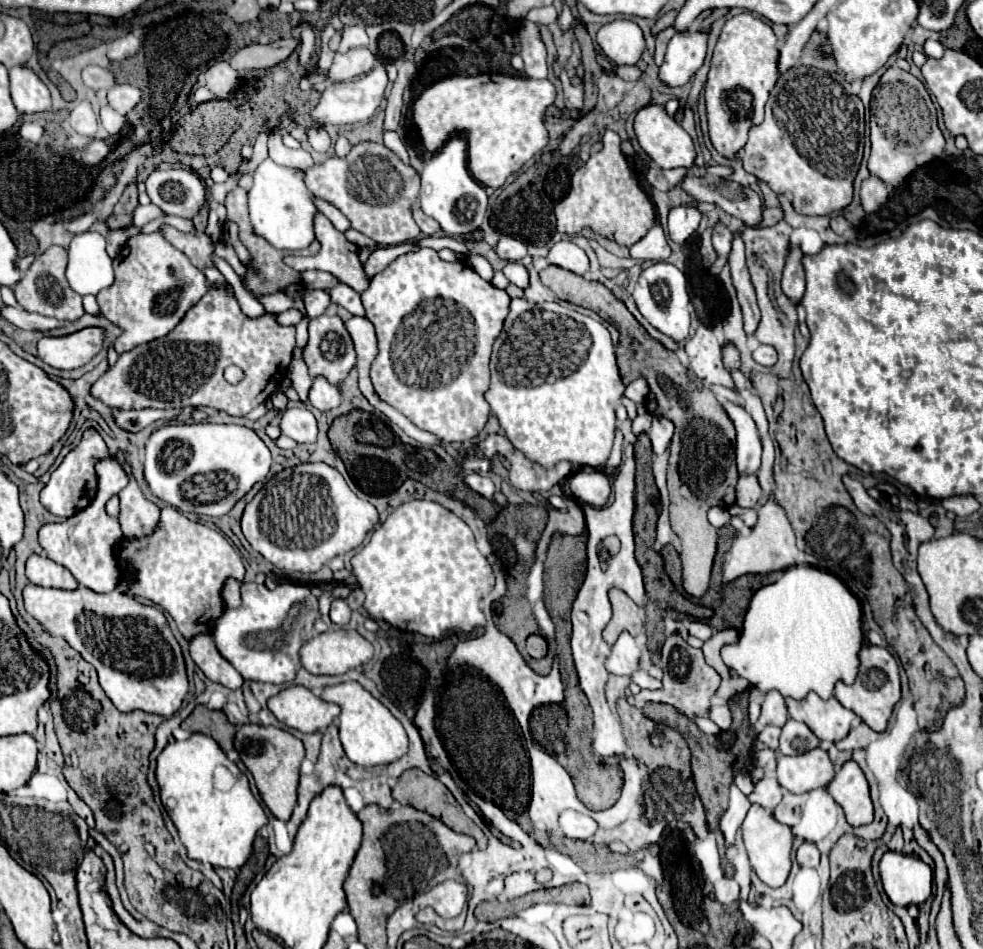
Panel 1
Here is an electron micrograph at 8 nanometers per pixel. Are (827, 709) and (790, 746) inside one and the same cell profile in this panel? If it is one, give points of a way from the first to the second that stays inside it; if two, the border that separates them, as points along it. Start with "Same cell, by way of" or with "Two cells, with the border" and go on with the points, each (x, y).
Two cells, with the border (790, 719), (796, 720), (797, 722), (802, 722), (803, 724), (809, 726), (809, 728), (817, 735), (817, 738), (819, 738), (820, 741)

